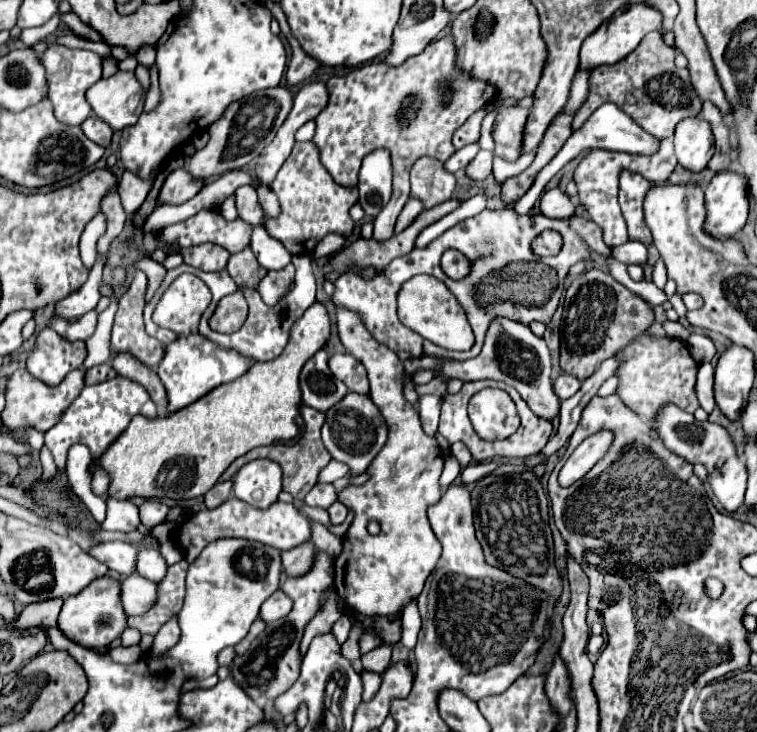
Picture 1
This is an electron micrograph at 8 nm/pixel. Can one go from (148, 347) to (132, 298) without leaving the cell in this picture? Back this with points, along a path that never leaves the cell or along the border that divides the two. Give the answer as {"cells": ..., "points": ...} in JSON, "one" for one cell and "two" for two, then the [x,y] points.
{"cells":"one","points":[[146,347]]}

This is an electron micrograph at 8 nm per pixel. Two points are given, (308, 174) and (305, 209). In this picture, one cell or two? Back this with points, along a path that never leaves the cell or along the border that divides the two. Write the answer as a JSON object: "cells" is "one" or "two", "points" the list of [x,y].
{"cells":"one","points":[[304,193]]}

